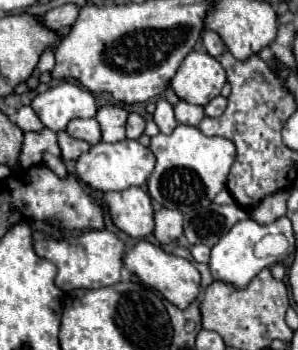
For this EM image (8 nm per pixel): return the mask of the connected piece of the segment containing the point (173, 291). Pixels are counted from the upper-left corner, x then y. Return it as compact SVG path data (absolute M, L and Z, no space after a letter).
M149 240L135 242L135 246L123 254L123 266L129 272L137 274L141 278L141 282L145 282L147 286L159 290L171 304L175 304L179 308L187 308L201 292L201 286L199 286L201 276L199 276L197 268L189 260L169 254L159 244L153 244Z

